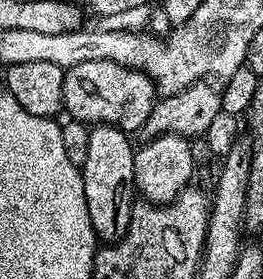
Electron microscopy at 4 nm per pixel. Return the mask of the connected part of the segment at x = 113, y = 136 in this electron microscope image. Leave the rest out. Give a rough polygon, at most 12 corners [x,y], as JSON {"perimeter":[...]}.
{"perimeter":[[94,125],[80,169],[103,244],[128,233],[135,144]]}

